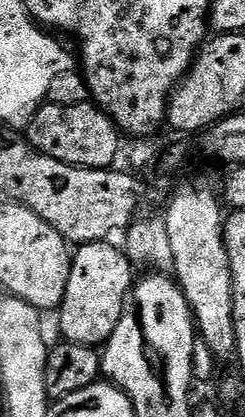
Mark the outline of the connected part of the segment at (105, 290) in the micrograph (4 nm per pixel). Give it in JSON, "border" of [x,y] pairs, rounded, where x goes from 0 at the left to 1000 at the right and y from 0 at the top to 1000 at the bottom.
{"border":[[[437,576],[343,580],[302,602],[282,691],[265,691],[265,719],[233,746],[241,791],[257,799],[245,803],[261,820],[416,832],[461,806],[478,777],[502,763],[559,676],[559,647],[522,612],[453,585]]]}

